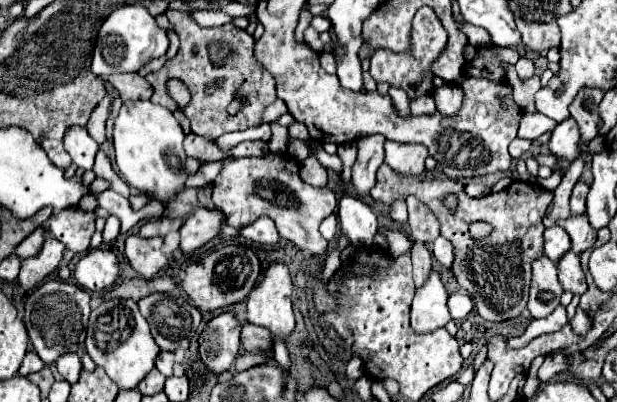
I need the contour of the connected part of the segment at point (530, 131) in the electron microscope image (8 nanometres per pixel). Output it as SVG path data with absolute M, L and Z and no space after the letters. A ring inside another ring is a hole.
M523 113L523 119L519 123L519 137L521 139L537 139L539 135L543 135L545 131L553 131L557 123L551 123L551 119L547 119L541 113Z

